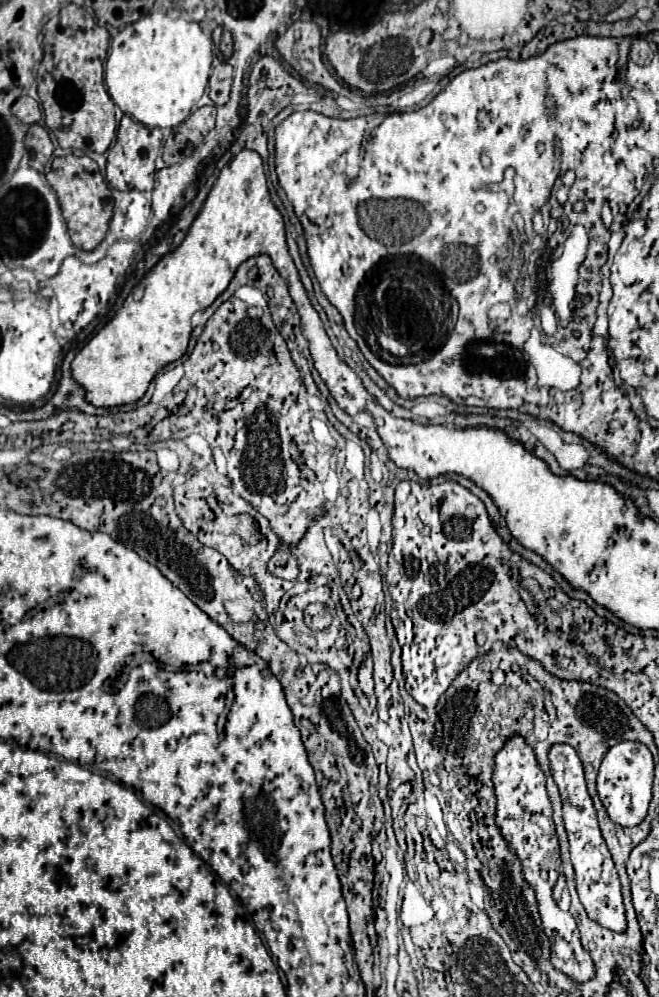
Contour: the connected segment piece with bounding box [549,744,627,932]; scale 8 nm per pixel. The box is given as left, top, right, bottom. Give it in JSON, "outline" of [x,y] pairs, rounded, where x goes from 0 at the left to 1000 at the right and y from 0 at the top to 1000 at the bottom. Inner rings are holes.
{"outline":[[[842,746],[833,754],[839,780],[848,788],[851,800],[854,800],[854,820],[857,820],[857,832],[863,839],[863,855],[866,855],[866,867],[873,871],[876,881],[876,897],[882,901],[882,907],[891,913],[891,919],[903,925],[909,925],[915,931],[945,935],[948,925],[948,913],[942,903],[942,887],[936,873],[930,869],[927,857],[921,853],[921,847],[912,839],[909,826],[906,826],[906,814],[900,808],[900,802],[891,794],[885,768],[876,758],[876,754],[863,746]]]}

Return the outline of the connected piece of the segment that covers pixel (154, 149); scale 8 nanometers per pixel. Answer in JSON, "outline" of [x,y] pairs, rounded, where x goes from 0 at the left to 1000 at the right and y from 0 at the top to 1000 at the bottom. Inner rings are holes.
{"outline":[[[187,116],[178,130],[178,140],[162,154],[162,183],[175,191],[232,191],[235,160],[241,156],[247,134],[241,128],[220,128],[199,116]]]}

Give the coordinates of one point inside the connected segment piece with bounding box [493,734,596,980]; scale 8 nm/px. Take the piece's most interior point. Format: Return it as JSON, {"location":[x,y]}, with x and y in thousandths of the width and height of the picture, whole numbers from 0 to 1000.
{"location":[809,826]}

